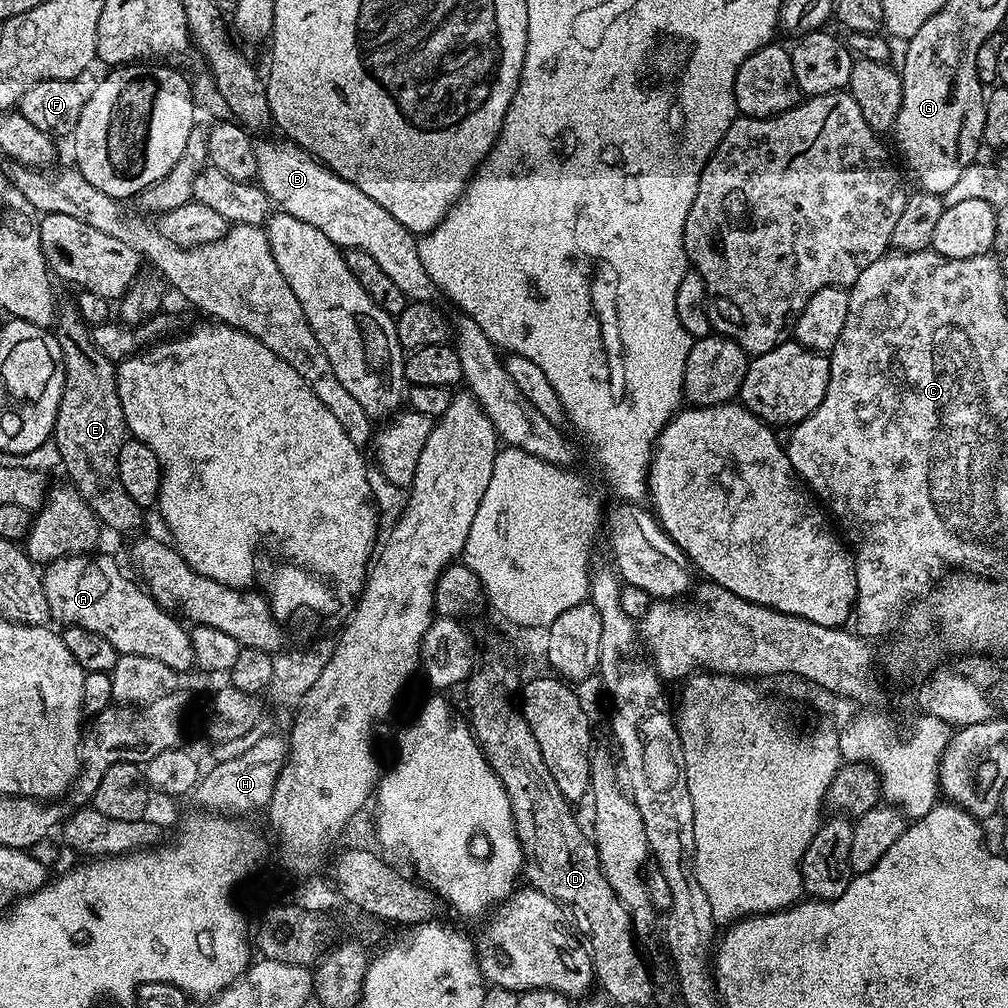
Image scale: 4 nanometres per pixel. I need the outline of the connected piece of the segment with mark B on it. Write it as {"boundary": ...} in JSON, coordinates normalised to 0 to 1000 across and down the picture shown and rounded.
{"boundary":[[[277,138],[253,142],[253,178],[271,203],[292,216],[300,216],[300,220],[308,220],[312,228],[319,228],[319,232],[338,248],[363,248],[406,299],[432,299],[435,291],[427,272],[423,272],[423,264],[419,264],[419,256],[415,256],[414,235],[405,230],[391,212],[379,208],[371,196],[359,192],[355,185],[322,167],[304,148],[285,138]]]}

